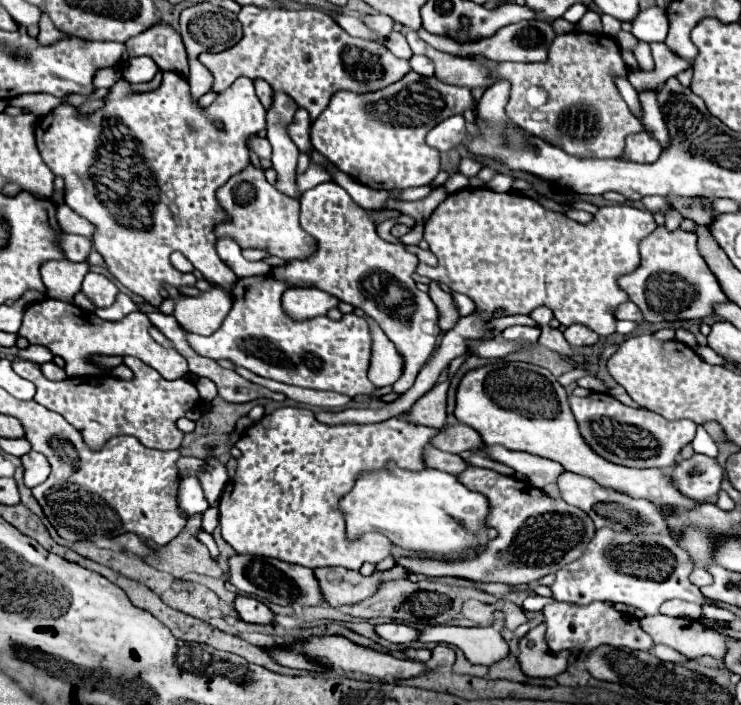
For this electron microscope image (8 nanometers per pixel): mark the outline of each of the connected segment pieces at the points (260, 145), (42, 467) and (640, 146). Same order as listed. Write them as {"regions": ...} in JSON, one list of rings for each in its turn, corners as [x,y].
{"regions":[[[[254,136],[254,138],[250,140],[250,146],[252,146],[252,150],[258,154],[258,158],[270,158],[270,156],[272,156],[272,148],[270,148],[270,142],[268,142],[266,138]]],[[[28,452],[20,460],[22,460],[22,466],[24,466],[24,484],[28,488],[34,488],[34,486],[42,484],[48,478],[50,464],[42,454]]],[[[640,132],[634,136],[628,136],[626,140],[626,160],[634,160],[634,162],[655,162],[658,160],[662,148],[658,146],[658,142],[648,134],[648,132]]]]}

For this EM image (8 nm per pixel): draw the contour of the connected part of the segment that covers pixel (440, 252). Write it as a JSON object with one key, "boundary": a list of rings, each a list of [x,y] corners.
{"boundary":[[[464,188],[456,194],[450,194],[428,218],[424,226],[424,240],[436,254],[438,266],[419,263],[416,272],[446,284],[452,292],[466,294],[470,300],[474,300],[476,314],[482,320],[492,320],[496,310],[502,310],[502,316],[530,316],[534,308],[548,306],[564,328],[582,324],[594,330],[598,336],[610,336],[616,330],[614,310],[618,304],[628,300],[626,292],[618,286],[618,276],[630,274],[638,268],[638,244],[642,238],[654,232],[654,228],[654,216],[648,210],[638,210],[632,206],[604,206],[598,210],[592,222],[578,224],[564,214],[542,208],[538,202],[522,194],[498,194],[488,188]]]}

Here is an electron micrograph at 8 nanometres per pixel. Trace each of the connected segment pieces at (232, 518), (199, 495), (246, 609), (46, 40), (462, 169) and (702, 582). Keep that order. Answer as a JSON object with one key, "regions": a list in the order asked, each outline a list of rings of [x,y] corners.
{"regions":[[[[278,408],[272,414],[266,414],[262,420],[254,422],[236,442],[242,456],[238,458],[236,476],[226,484],[218,506],[222,538],[238,554],[270,556],[312,570],[320,566],[342,566],[348,570],[360,570],[364,562],[378,564],[390,554],[392,542],[380,534],[348,540],[342,512],[338,510],[338,500],[352,490],[352,484],[362,470],[382,470],[388,460],[394,460],[400,468],[422,470],[422,448],[426,448],[430,438],[436,434],[438,430],[434,428],[412,426],[398,418],[386,420],[382,424],[326,426],[318,422],[308,408]]],[[[194,476],[182,478],[180,492],[178,492],[178,504],[180,504],[180,508],[184,508],[188,512],[188,516],[202,514],[208,508],[208,502],[204,500],[202,486]]],[[[236,596],[232,606],[238,612],[238,618],[244,620],[244,622],[250,622],[250,624],[272,624],[272,616],[274,616],[272,610],[266,604],[258,602],[258,600],[250,598],[250,596]]],[[[42,14],[42,20],[40,20],[40,34],[38,34],[38,42],[40,44],[54,44],[58,42],[60,38],[64,38],[66,34],[62,34],[60,30],[56,30],[56,26],[52,24],[52,20]]],[[[466,156],[466,158],[462,158],[462,160],[460,160],[460,164],[458,164],[456,172],[464,174],[466,178],[472,178],[472,176],[476,176],[476,174],[478,174],[478,170],[480,170],[480,168],[482,168],[482,164],[480,164],[476,158]]],[[[694,568],[694,572],[690,574],[690,582],[694,584],[694,586],[706,586],[706,584],[710,584],[712,582],[712,576],[704,570],[704,568]]]]}

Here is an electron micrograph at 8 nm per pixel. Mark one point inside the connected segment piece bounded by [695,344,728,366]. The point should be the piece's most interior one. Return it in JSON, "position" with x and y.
{"position":[706,353]}

